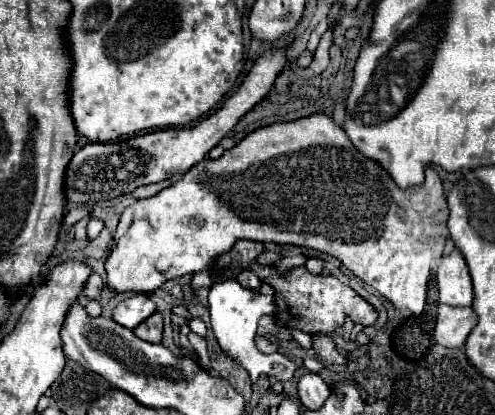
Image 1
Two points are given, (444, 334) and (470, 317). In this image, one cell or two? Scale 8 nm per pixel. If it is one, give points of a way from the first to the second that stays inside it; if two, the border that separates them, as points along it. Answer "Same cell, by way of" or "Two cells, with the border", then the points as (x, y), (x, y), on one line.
Same cell, by way of (452, 338)

